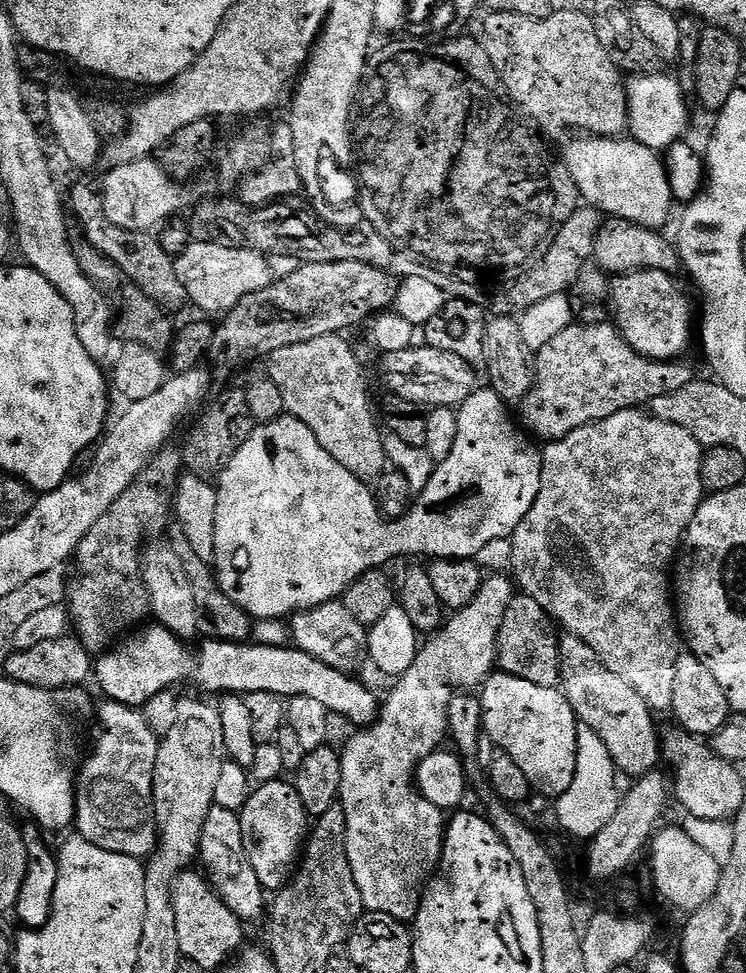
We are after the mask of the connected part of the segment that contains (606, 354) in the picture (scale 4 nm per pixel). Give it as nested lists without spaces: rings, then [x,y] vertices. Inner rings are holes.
[[[574,322],[566,330],[562,330],[562,334],[557,334],[551,342],[546,342],[546,346],[542,346],[542,350],[536,353],[536,381],[530,394],[526,394],[519,405],[519,419],[522,424],[524,419],[523,427],[537,441],[561,440],[582,426],[605,420],[627,408],[639,409],[641,406],[651,405],[652,400],[662,398],[662,394],[674,394],[674,390],[682,390],[682,386],[692,381],[694,372],[690,365],[680,363],[684,362],[648,360],[642,354],[638,354],[622,338],[615,323]]]

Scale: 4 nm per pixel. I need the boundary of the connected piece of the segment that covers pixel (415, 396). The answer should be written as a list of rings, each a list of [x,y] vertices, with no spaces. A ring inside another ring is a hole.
[[[413,346],[406,350],[390,352],[379,357],[380,380],[388,387],[391,395],[411,404],[419,404],[421,409],[459,409],[478,387],[477,369],[458,358],[458,354],[446,354],[446,350],[434,350],[427,346]]]

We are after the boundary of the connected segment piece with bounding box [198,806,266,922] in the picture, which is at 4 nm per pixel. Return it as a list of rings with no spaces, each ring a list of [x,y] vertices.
[[[212,807],[210,814],[206,814],[206,826],[202,828],[202,842],[200,843],[199,863],[204,863],[203,871],[207,879],[220,897],[226,902],[226,906],[241,922],[256,920],[260,915],[263,917],[266,912],[266,893],[260,887],[258,874],[254,874],[254,866],[250,866],[250,858],[246,854],[246,842],[242,838],[242,822],[240,813],[222,810],[221,808]]]

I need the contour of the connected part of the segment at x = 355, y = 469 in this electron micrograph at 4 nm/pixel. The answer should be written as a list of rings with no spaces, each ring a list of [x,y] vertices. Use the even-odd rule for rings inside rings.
[[[343,335],[323,336],[310,342],[302,342],[294,346],[286,346],[275,352],[267,361],[267,375],[282,390],[282,402],[287,415],[297,416],[310,430],[314,430],[314,438],[338,462],[338,466],[346,466],[350,474],[365,482],[375,481],[386,470],[386,459],[383,450],[383,435],[376,429],[376,420],[372,417],[372,404],[368,401],[368,392],[364,389],[364,376],[360,373],[362,361],[357,356],[357,349],[344,341]]]

